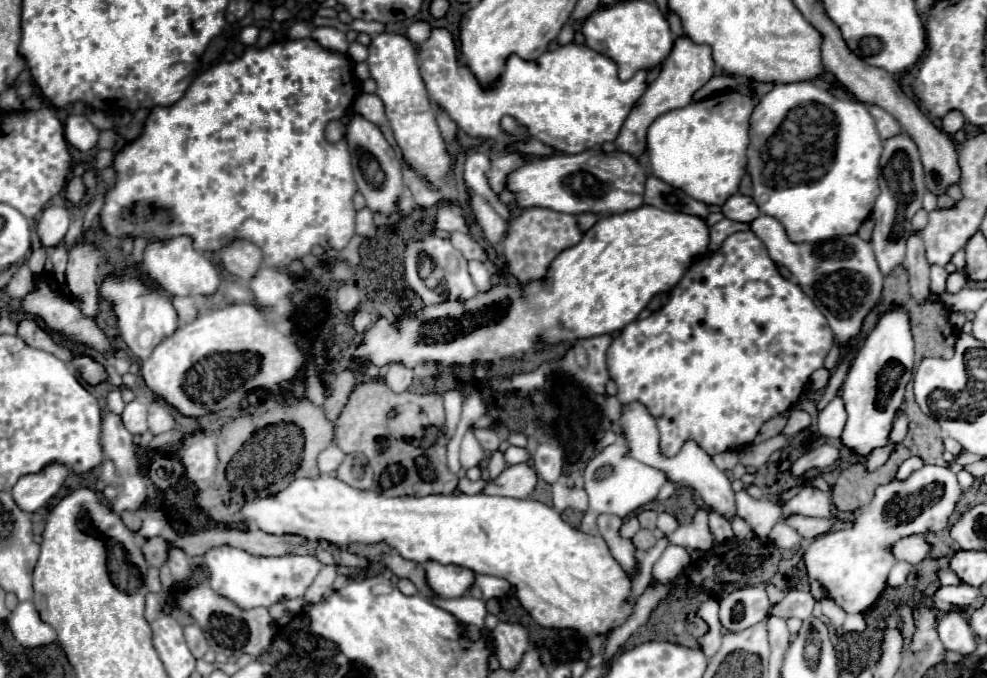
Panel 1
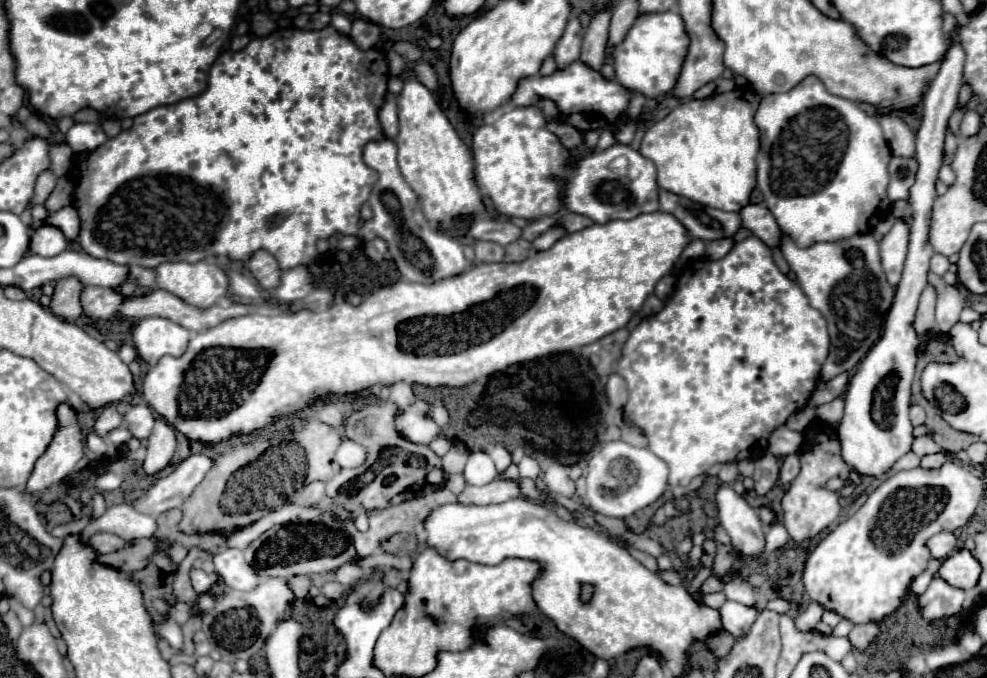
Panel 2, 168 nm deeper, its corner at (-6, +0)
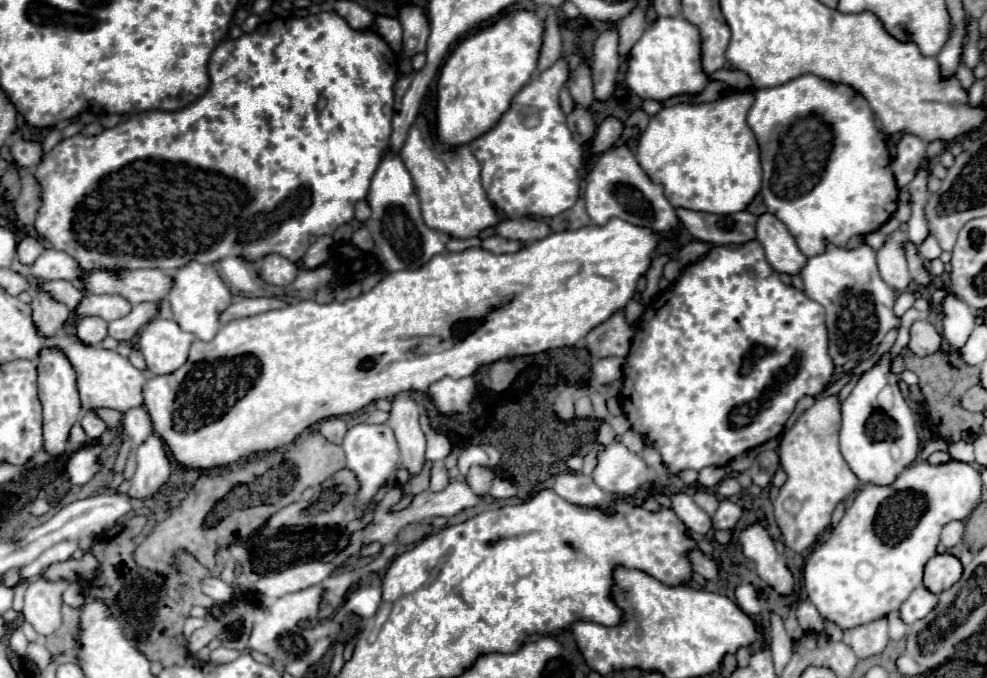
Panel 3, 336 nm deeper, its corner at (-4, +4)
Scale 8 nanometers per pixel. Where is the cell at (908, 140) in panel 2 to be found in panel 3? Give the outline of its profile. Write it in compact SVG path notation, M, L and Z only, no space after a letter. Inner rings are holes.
M903 134L901 142L897 144L897 156L893 160L893 174L897 186L907 186L915 178L921 162L925 162L925 146L927 144L921 138Z

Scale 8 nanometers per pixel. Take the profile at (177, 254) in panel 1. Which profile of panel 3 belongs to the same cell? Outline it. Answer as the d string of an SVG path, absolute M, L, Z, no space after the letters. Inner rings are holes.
M189 262L187 266L175 270L173 274L175 286L169 292L169 304L173 310L173 320L181 326L181 330L195 334L199 340L209 342L217 334L221 322L219 314L229 308L231 304L231 292L225 286L225 282L219 278L217 270L213 266L205 266L199 262Z

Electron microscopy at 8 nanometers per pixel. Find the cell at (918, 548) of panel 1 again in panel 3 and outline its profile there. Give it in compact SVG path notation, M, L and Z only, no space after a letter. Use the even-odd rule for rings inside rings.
M949 522L949 524L943 528L943 532L941 532L941 544L943 544L945 548L953 548L953 546L961 540L963 528L965 528L963 522Z

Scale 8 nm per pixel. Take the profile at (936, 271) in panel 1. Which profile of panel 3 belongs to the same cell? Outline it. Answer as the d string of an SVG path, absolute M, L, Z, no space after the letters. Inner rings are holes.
M929 234L929 238L925 238L925 242L921 244L919 254L921 254L923 260L933 260L933 258L939 258L941 256L941 248L939 248L937 240L933 238L933 234Z

